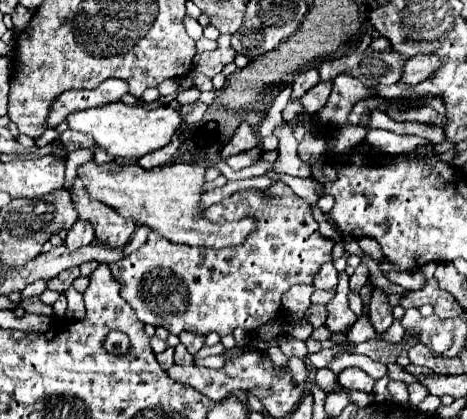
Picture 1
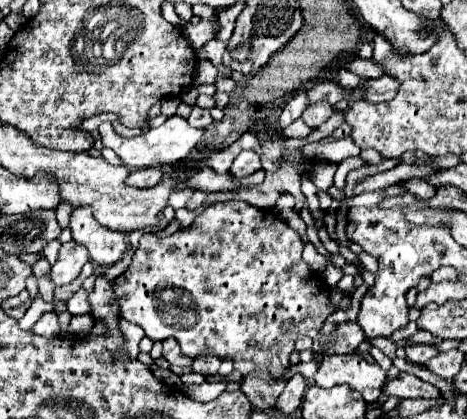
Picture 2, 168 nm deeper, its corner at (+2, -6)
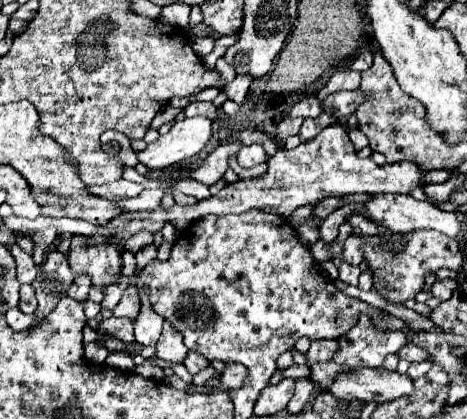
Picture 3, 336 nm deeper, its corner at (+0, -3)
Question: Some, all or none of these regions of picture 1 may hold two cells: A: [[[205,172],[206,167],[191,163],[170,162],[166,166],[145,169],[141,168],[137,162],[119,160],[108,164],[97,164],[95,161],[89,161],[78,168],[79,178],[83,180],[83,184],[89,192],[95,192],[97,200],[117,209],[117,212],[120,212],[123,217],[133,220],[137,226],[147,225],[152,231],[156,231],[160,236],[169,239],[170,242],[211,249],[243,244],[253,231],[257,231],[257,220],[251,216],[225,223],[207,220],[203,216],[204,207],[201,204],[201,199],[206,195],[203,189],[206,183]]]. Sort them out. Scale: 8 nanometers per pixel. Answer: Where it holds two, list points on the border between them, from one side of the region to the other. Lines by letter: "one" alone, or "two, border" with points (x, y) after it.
A: one

